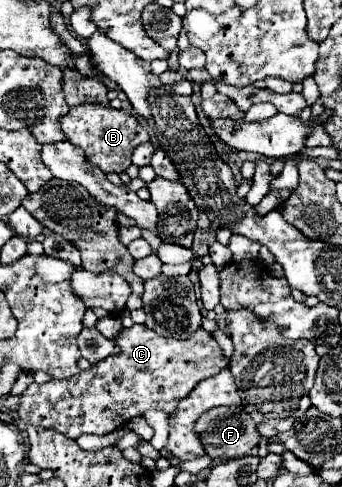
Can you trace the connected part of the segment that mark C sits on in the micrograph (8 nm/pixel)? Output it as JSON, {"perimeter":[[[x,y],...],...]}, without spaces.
{"perimeter":[[[133,325],[119,331],[115,345],[121,349],[119,355],[111,355],[71,379],[51,379],[43,385],[31,383],[17,407],[21,421],[55,429],[69,439],[77,439],[83,433],[107,435],[147,409],[161,409],[171,417],[177,403],[201,379],[219,373],[229,363],[205,329],[197,329],[193,337],[181,341],[165,339],[147,325]]]}

